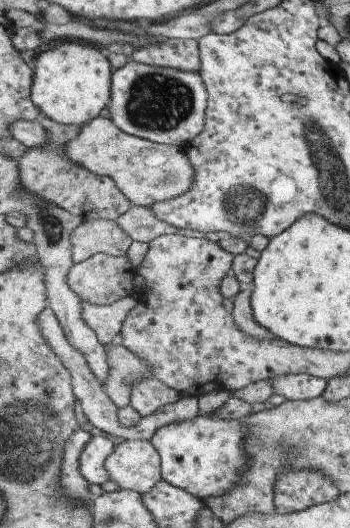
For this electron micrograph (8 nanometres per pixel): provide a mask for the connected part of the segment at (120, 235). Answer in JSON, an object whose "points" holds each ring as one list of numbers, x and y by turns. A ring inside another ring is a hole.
{"points":[[90,219,73,232,73,259,83,263,86,259,106,253,115,257,129,254,133,238,112,219]]}

